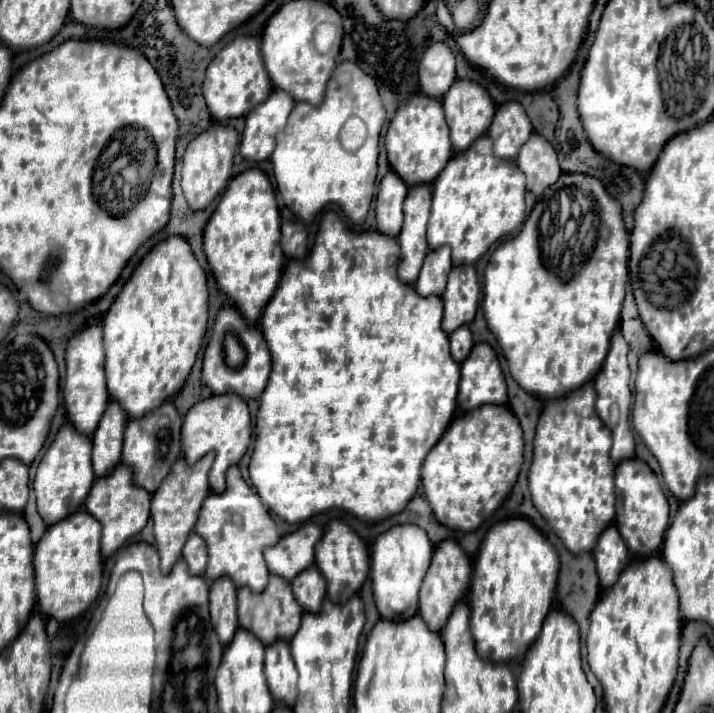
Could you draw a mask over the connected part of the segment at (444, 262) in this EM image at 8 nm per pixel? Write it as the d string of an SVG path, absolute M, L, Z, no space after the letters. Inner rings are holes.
M441 246L439 250L429 252L425 262L423 262L417 284L415 284L417 294L441 296L445 292L445 282L447 282L451 268L453 268L453 262L451 262L449 246Z

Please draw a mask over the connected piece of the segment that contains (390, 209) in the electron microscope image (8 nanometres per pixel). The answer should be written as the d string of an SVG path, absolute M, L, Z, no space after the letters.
M387 172L387 176L381 180L375 204L377 232L393 238L401 232L405 194L407 194L407 184L395 172Z

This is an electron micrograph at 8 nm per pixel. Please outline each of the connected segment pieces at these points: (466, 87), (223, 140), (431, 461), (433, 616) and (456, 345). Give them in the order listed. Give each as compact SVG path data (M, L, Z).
M455 80L449 92L443 96L443 110L445 110L445 120L451 130L451 144L457 154L465 152L479 136L487 134L489 122L493 122L495 114L495 104L487 90L471 80Z
M213 122L201 136L189 142L183 158L181 188L191 210L205 210L227 188L227 182L231 180L233 174L233 156L237 144L239 144L237 132L231 126L219 122Z
M481 406L469 414L457 416L447 432L441 436L437 446L427 454L421 472L421 494L427 498L439 524L451 530L473 532L477 530L509 496L513 484L517 482L523 464L523 430L517 416L507 406Z
M451 540L441 542L433 552L431 568L423 580L421 600L419 600L419 614L421 614L421 618L425 618L429 630L441 634L453 608L467 596L469 582L471 582L471 562L469 562L467 554L461 550L459 544L455 544Z
M459 326L459 328L449 336L449 340L451 340L453 360L461 364L461 362L469 356L469 352L471 352L471 348L473 348L473 338L471 338L469 328L467 328L467 326Z

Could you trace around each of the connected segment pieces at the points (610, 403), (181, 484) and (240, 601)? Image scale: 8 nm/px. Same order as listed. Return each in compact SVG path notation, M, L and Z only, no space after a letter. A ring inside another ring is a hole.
M615 330L613 338L611 338L611 348L609 354L605 358L605 364L601 368L601 372L595 378L595 392L597 392L597 414L599 418L605 422L605 426L613 432L613 446L611 446L611 458L613 464L625 460L625 458L635 458L635 438L631 434L631 426L629 426L629 408L631 408L631 388L629 388L629 362L627 362L627 342L621 336L619 330Z
M207 454L205 458L201 458L197 464L193 464L193 468L187 466L183 458L179 458L173 464L169 476L163 480L163 484L159 486L159 490L151 498L155 548L161 556L161 572L163 574L167 574L173 568L173 564L181 558L181 550L185 546L185 540L197 522L199 508L201 508L203 500L209 496L207 476L209 476L211 464L213 464L213 454Z
M271 576L269 586L259 596L255 596L249 588L239 588L237 590L237 614L239 614L239 626L241 628L255 634L265 646L271 646L277 640L289 642L293 638L293 634L299 630L303 610L297 604L297 600L293 598L291 584L285 582L283 578Z

